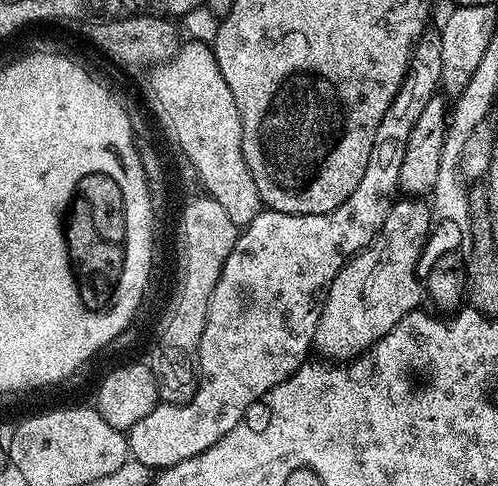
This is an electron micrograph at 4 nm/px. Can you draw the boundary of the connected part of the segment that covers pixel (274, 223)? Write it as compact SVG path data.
M431 31L415 45L411 67L401 82L401 90L397 90L389 110L385 112L385 118L381 118L381 126L377 126L377 134L373 134L369 166L365 166L365 175L361 182L357 182L357 190L353 190L353 194L349 194L349 198L345 198L337 210L304 216L264 210L240 231L239 241L233 246L229 258L225 258L221 278L217 278L205 322L205 334L201 334L199 389L185 404L160 403L149 414L145 414L137 426L129 429L127 451L130 459L152 470L162 470L177 466L177 462L185 462L185 458L193 458L193 454L201 454L201 450L209 450L209 446L225 438L229 430L244 423L246 416L243 415L258 400L260 403L267 392L273 390L273 386L290 378L308 359L315 342L317 322L321 318L321 310L327 301L327 291L331 288L333 278L337 278L344 264L363 251L381 230L400 191L401 162L405 159L405 148L409 146L409 133L417 117L425 110L429 98L440 91L443 82L441 38L438 31Z

